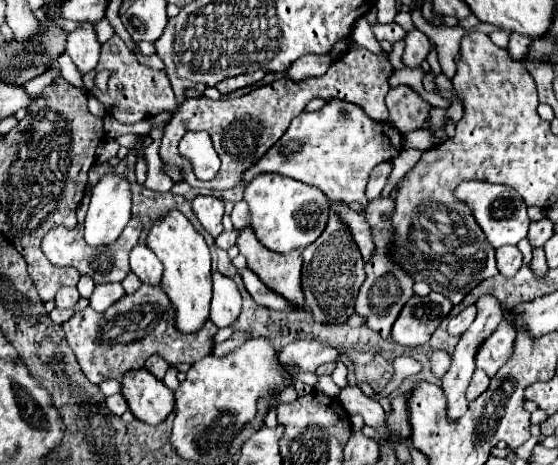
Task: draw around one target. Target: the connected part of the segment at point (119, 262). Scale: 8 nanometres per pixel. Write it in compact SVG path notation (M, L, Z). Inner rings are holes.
M131 219L127 223L127 227L123 229L121 237L109 245L109 247L91 247L83 241L83 225L79 223L75 229L65 229L65 227L57 227L51 229L41 243L43 253L49 257L49 261L57 267L75 267L81 271L81 275L89 275L93 277L93 281L99 283L113 283L113 281L123 281L129 273L129 251L133 245L137 245L141 233L141 223L137 219Z

